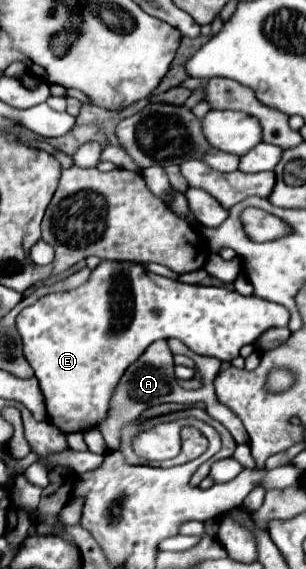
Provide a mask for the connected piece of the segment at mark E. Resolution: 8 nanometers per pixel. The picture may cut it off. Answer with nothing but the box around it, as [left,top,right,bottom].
[16,261,290,433]

